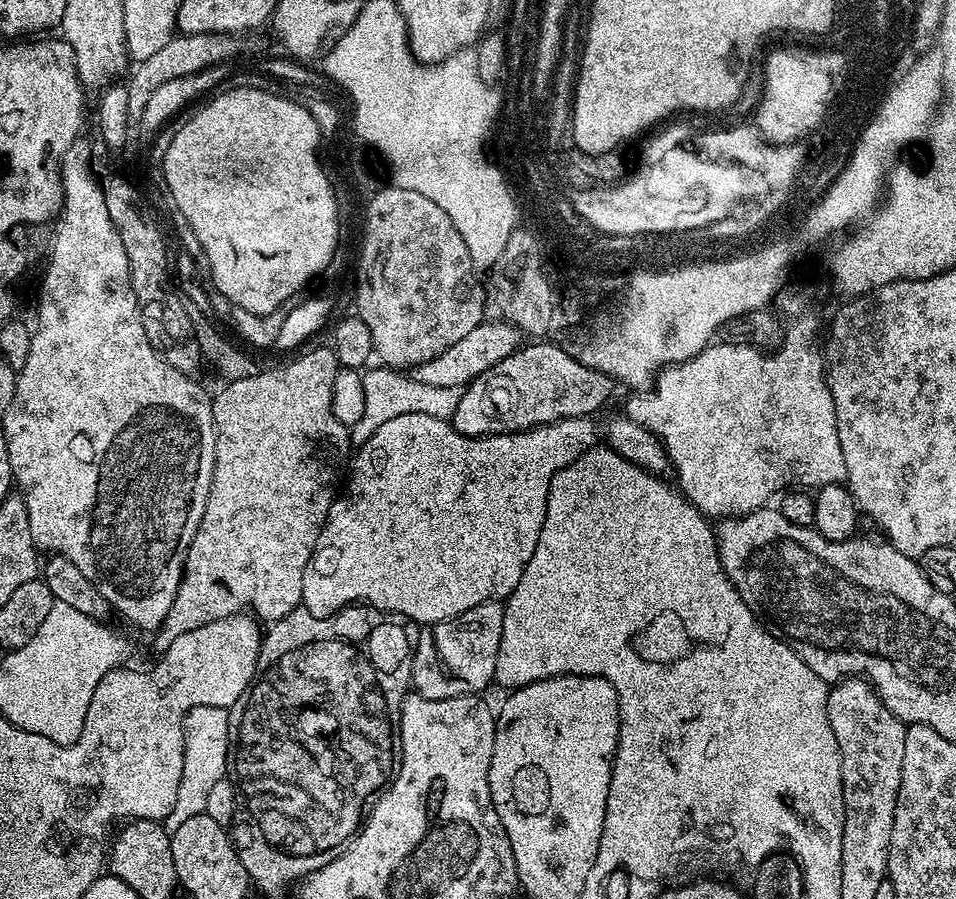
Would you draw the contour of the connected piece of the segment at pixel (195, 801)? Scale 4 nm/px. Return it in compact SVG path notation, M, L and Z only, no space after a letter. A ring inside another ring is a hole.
M198 706L187 713L184 718L184 752L182 781L179 782L177 801L174 810L163 821L163 826L171 834L178 830L183 822L194 818L205 810L207 795L216 782L225 777L226 764L230 762L230 739L232 723L229 711L222 707Z

